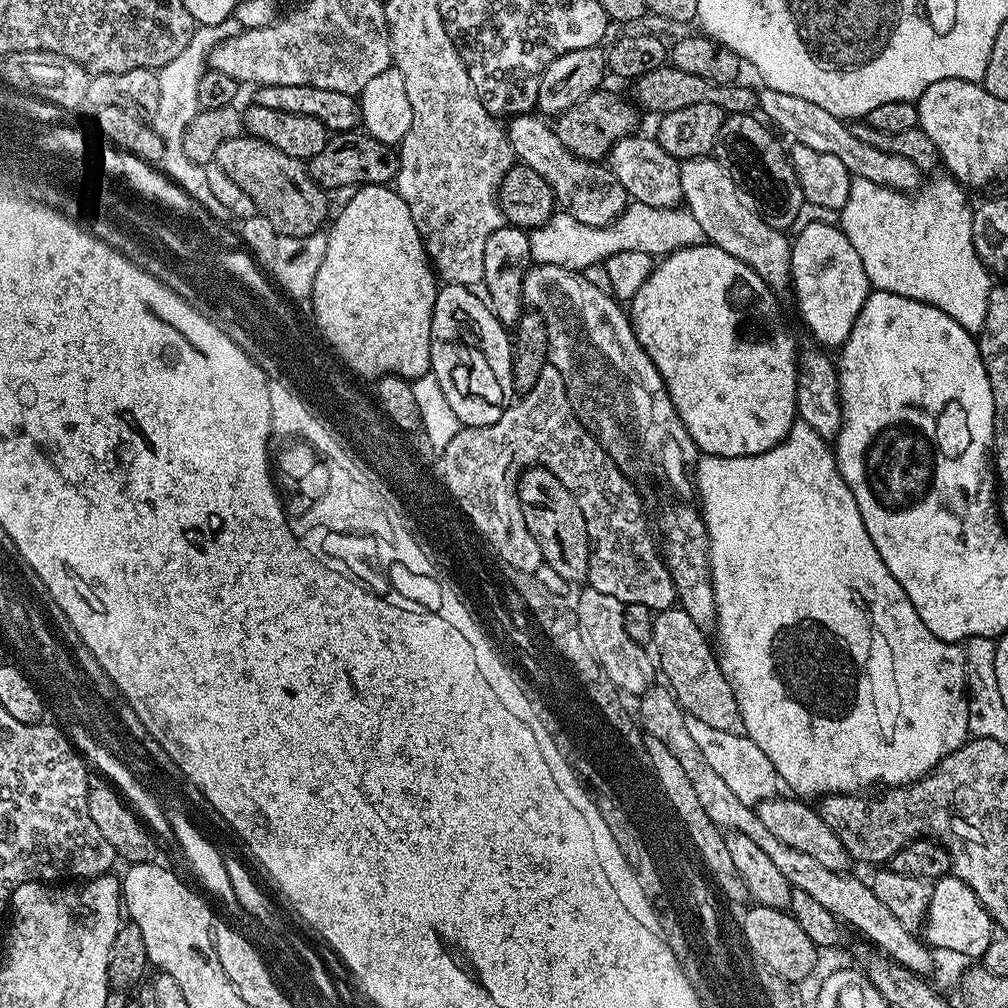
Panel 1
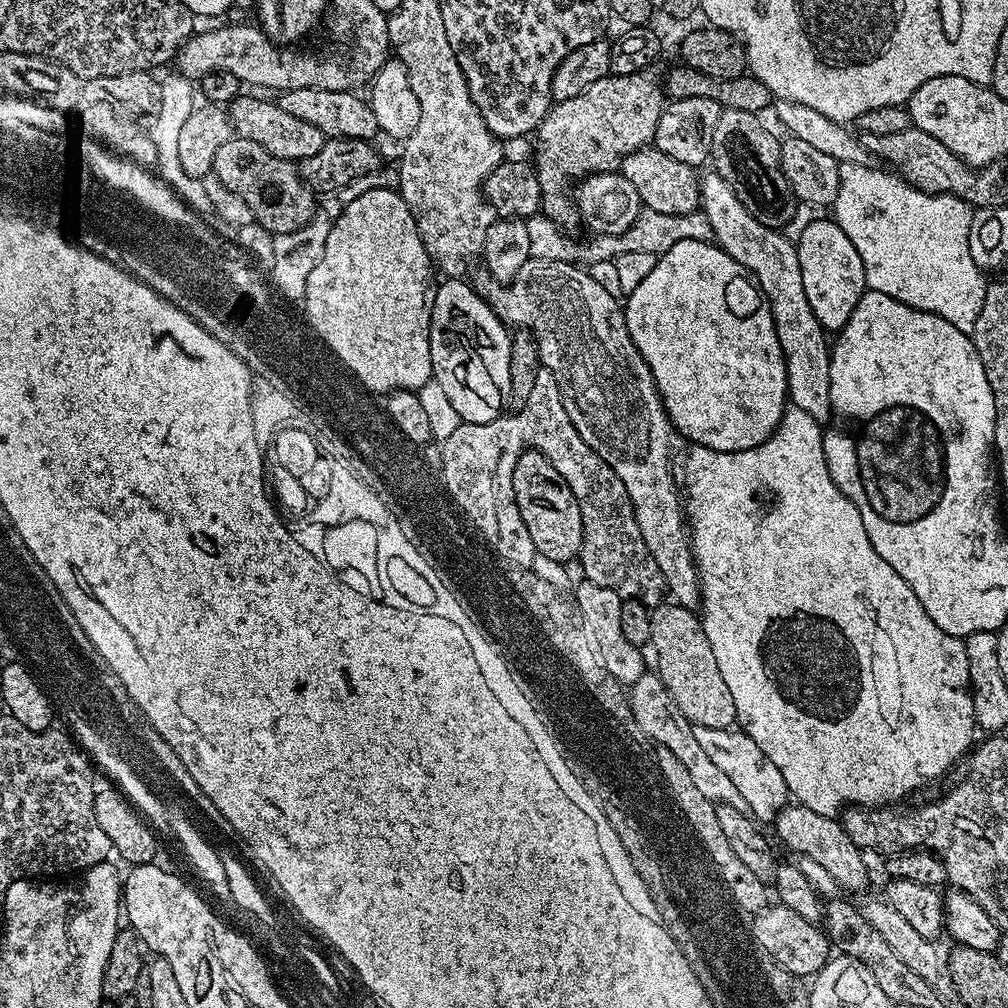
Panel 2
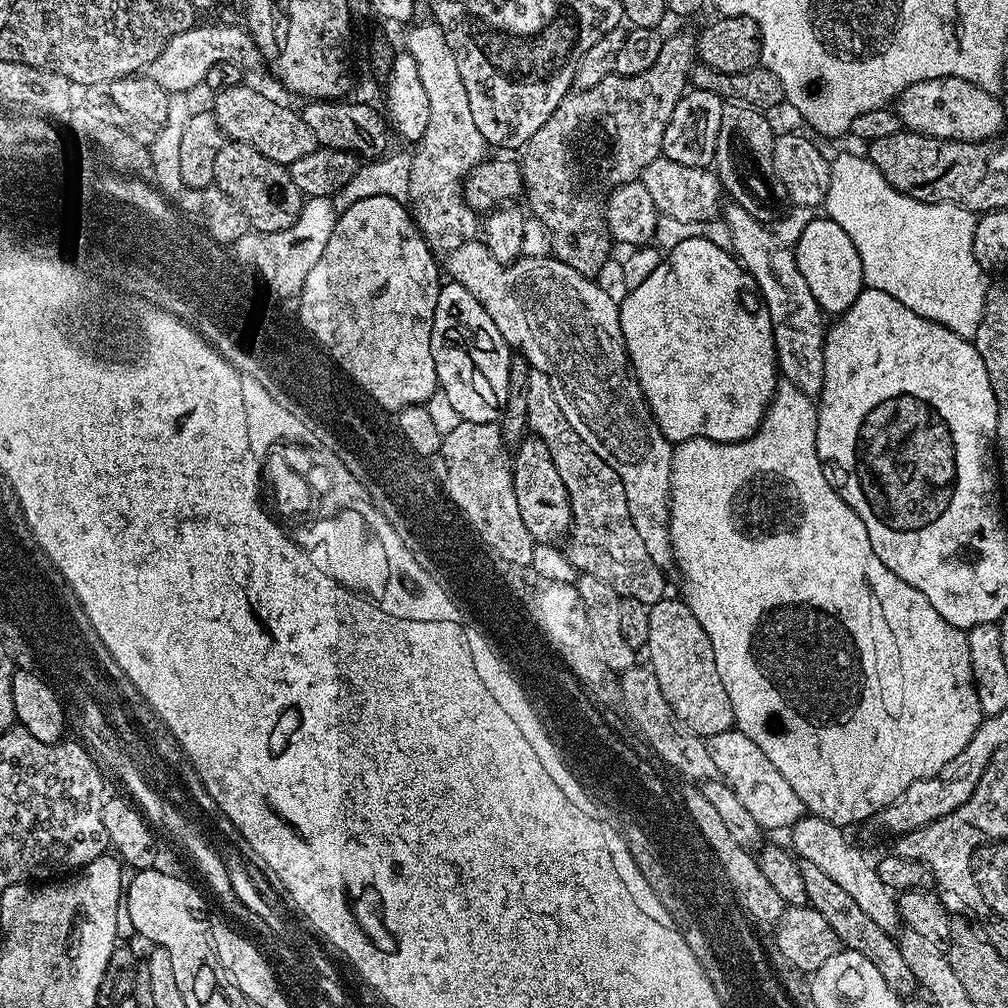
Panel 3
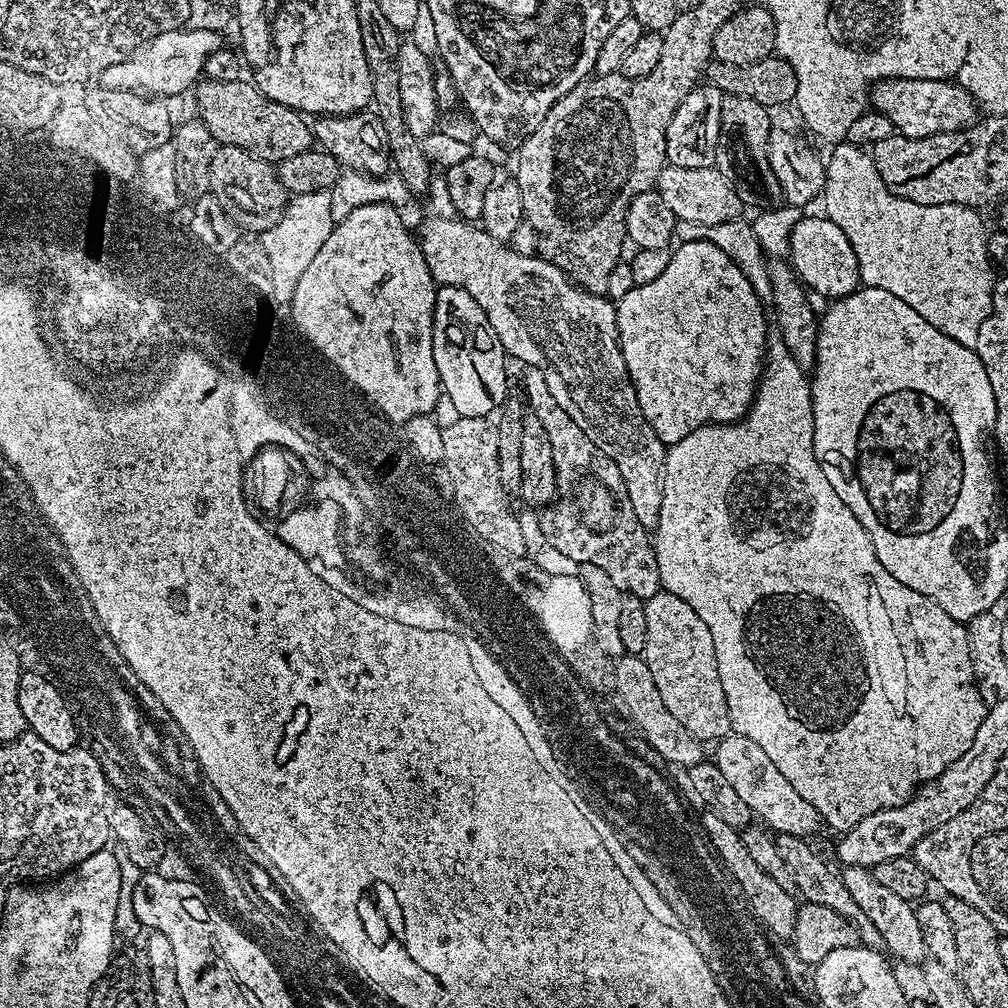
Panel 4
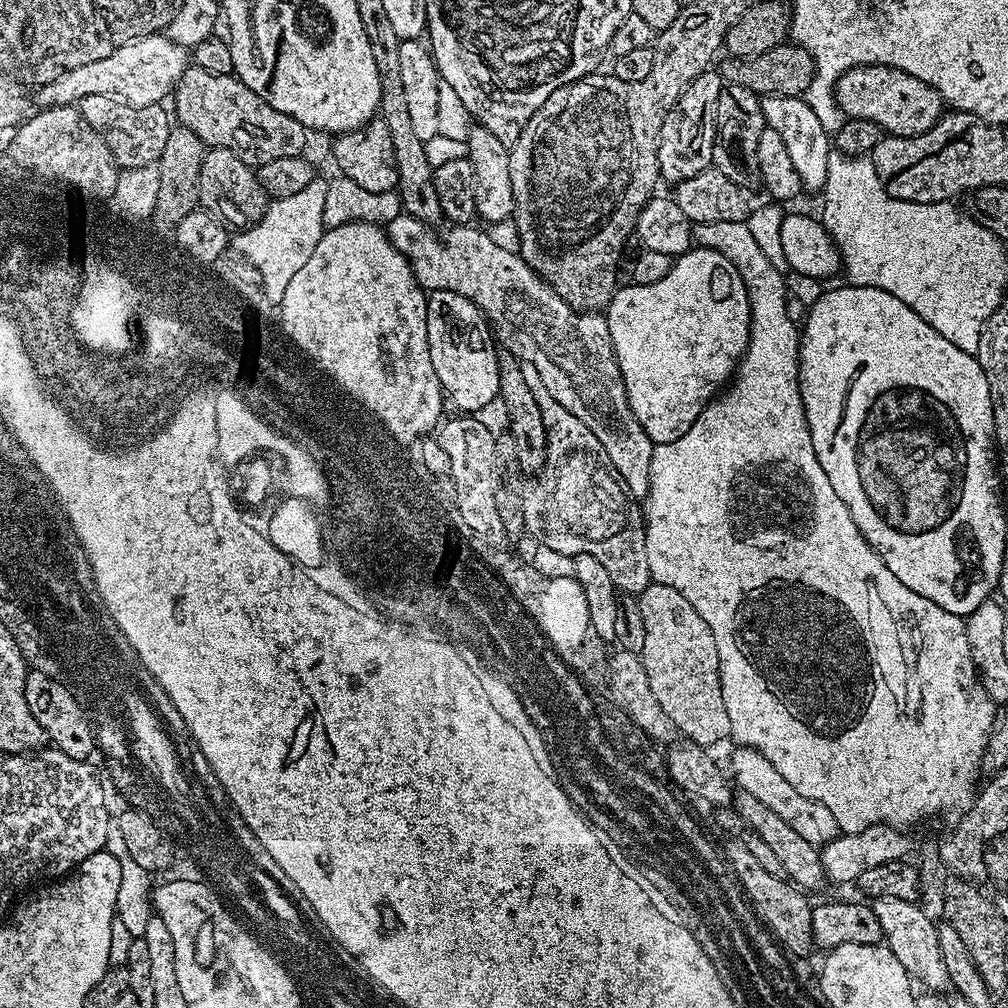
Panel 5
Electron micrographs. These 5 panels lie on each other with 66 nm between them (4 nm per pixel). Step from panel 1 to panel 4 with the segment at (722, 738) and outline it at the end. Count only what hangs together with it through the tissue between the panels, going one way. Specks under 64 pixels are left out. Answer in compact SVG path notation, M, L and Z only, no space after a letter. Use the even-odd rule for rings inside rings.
M729 734L715 745L716 755L714 761L723 776L734 786L735 793L742 798L752 811L753 817L765 829L779 834L785 832L791 836L802 836L812 838L819 828L822 828L822 821L818 810L810 806L802 794L790 782L786 782L786 777L778 771L778 766L766 758L766 753L762 751L762 746L757 746L751 738Z

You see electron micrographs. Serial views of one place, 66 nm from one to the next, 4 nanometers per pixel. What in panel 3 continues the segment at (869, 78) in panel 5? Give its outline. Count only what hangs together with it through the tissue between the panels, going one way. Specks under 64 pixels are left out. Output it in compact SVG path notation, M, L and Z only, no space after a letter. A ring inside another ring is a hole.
M947 76L946 78L930 78L906 86L898 94L894 111L900 116L901 125L909 132L921 132L924 136L933 136L939 140L988 142L991 141L991 136L998 135L1004 128L1004 108L996 99L993 93L982 90L962 78Z

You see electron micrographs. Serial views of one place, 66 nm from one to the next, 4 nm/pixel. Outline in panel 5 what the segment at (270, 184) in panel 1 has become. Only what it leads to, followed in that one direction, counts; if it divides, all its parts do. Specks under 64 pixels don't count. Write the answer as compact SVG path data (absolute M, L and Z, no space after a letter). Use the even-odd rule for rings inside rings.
M208 148L205 151L200 167L200 199L208 212L215 214L225 225L236 230L243 230L257 224L264 217L264 212L270 203L269 194L260 185L260 177L254 171L253 165L238 158L238 154L234 154L234 150L226 150L225 148Z

